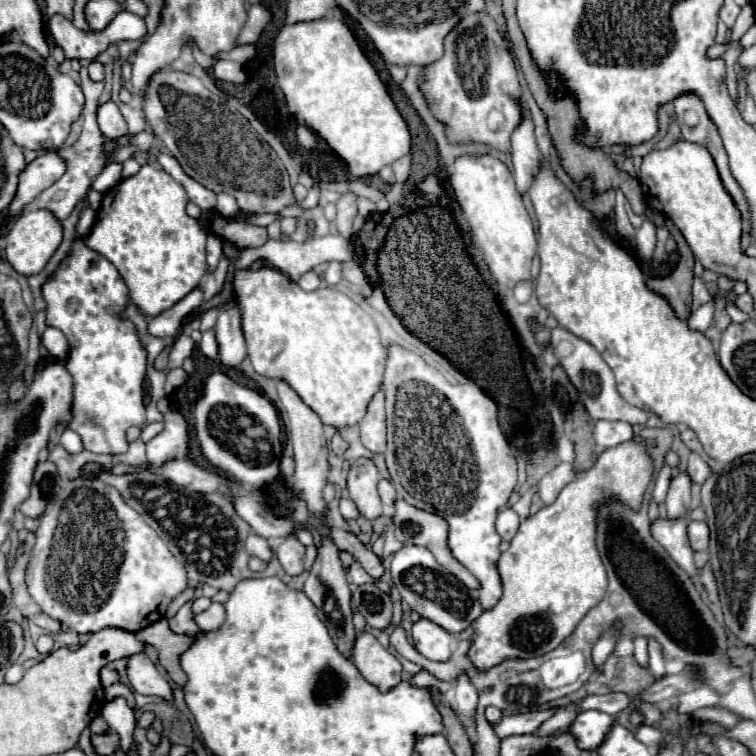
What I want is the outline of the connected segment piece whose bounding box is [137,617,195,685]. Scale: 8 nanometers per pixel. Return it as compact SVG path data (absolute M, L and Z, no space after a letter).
M163 617L157 623L141 629L137 633L137 639L141 639L147 645L155 645L159 649L159 661L177 685L187 683L187 677L179 665L179 657L181 657L181 653L185 653L193 645L195 637L173 633L167 625L167 619Z

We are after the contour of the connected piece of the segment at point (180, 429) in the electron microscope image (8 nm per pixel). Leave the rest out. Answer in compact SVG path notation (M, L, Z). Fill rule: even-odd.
M169 411L165 415L165 429L147 443L147 461L163 465L171 459L183 459L187 455L187 423L181 413Z

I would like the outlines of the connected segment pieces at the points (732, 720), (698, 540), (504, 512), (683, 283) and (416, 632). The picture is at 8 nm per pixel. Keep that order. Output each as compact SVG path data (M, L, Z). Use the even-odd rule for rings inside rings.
M721 705L705 707L705 709L697 709L697 711L693 713L693 719L695 719L695 721L717 723L717 725L721 725L721 727L725 727L725 729L731 729L733 725L739 723L739 717L737 717L733 711L729 711L729 709L721 707Z
M689 521L687 535L693 551L707 551L709 545L709 527L703 521Z
M509 507L501 509L497 515L497 533L501 535L501 539L511 541L513 535L517 533L517 527L519 527L519 515Z
M667 219L665 227L669 229L669 233L673 235L673 239L679 245L679 267L665 279L647 279L647 287L665 297L667 303L671 305L671 309L675 311L675 315L679 319L687 319L691 315L691 283L693 283L693 253L689 249L689 245L685 243L681 231Z
M421 619L413 625L411 635L415 641L415 649L421 655L425 655L431 661L449 661L449 657L451 657L451 649L449 649L451 635L443 627L435 625L429 619Z

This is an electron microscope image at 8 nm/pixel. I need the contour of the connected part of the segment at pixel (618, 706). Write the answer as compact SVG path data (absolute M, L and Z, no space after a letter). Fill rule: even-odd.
M607 693L607 695L589 695L579 703L579 709L597 709L609 715L617 715L619 711L623 711L625 707L629 707L631 703L631 695L627 693Z

